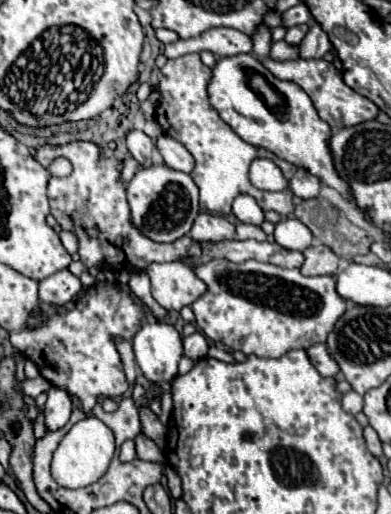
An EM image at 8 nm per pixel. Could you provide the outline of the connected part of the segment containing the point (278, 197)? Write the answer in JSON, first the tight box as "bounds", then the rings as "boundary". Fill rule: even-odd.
{"bounds":[154,54,296,216],"boundary":[[[186,54],[174,60],[168,60],[160,70],[158,70],[158,86],[160,86],[160,102],[156,106],[154,118],[162,126],[162,132],[180,144],[186,146],[186,150],[194,156],[196,168],[190,172],[192,180],[200,188],[200,210],[202,212],[212,212],[212,214],[222,214],[228,216],[232,210],[232,200],[246,192],[256,198],[262,210],[276,210],[280,216],[288,216],[294,210],[292,202],[292,192],[282,190],[282,192],[266,192],[258,190],[252,186],[248,178],[248,168],[254,158],[268,158],[272,160],[286,180],[290,180],[296,172],[296,166],[288,164],[286,160],[280,160],[268,150],[254,148],[246,144],[220,116],[218,112],[210,106],[208,102],[208,80],[212,78],[212,70],[202,64],[198,54]]]}

